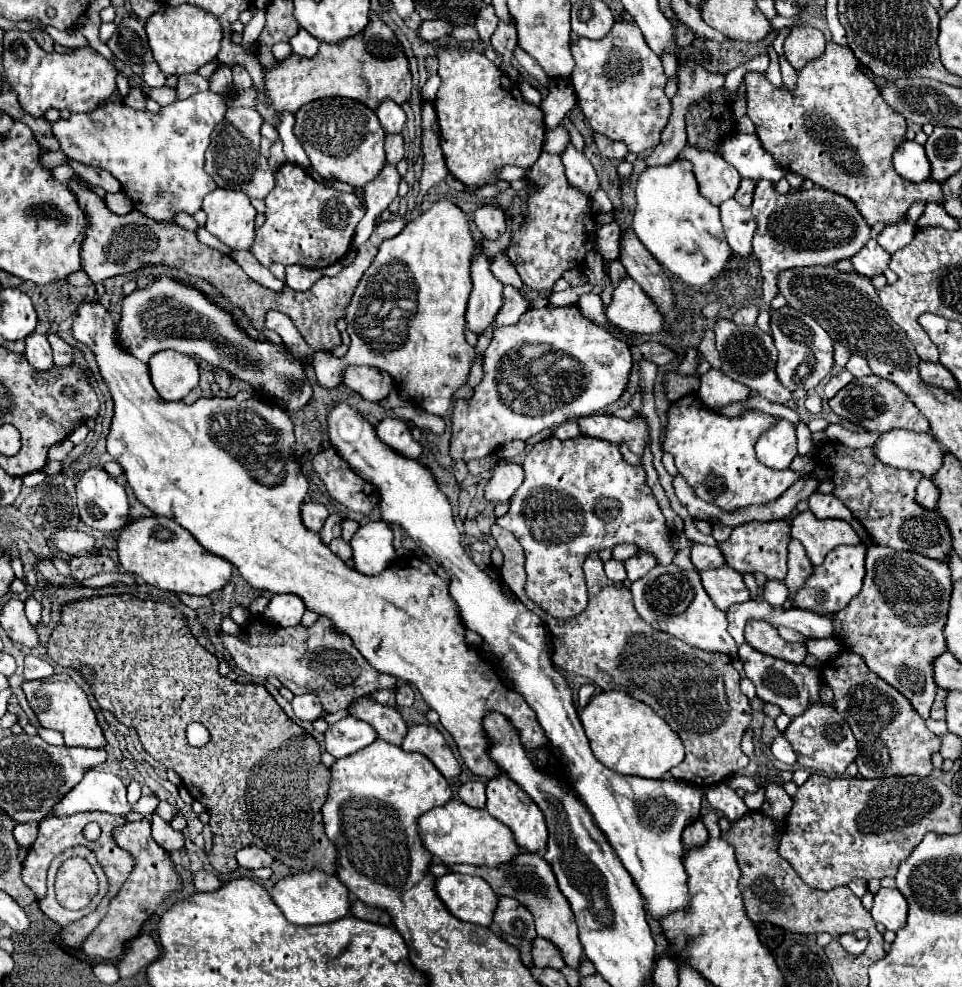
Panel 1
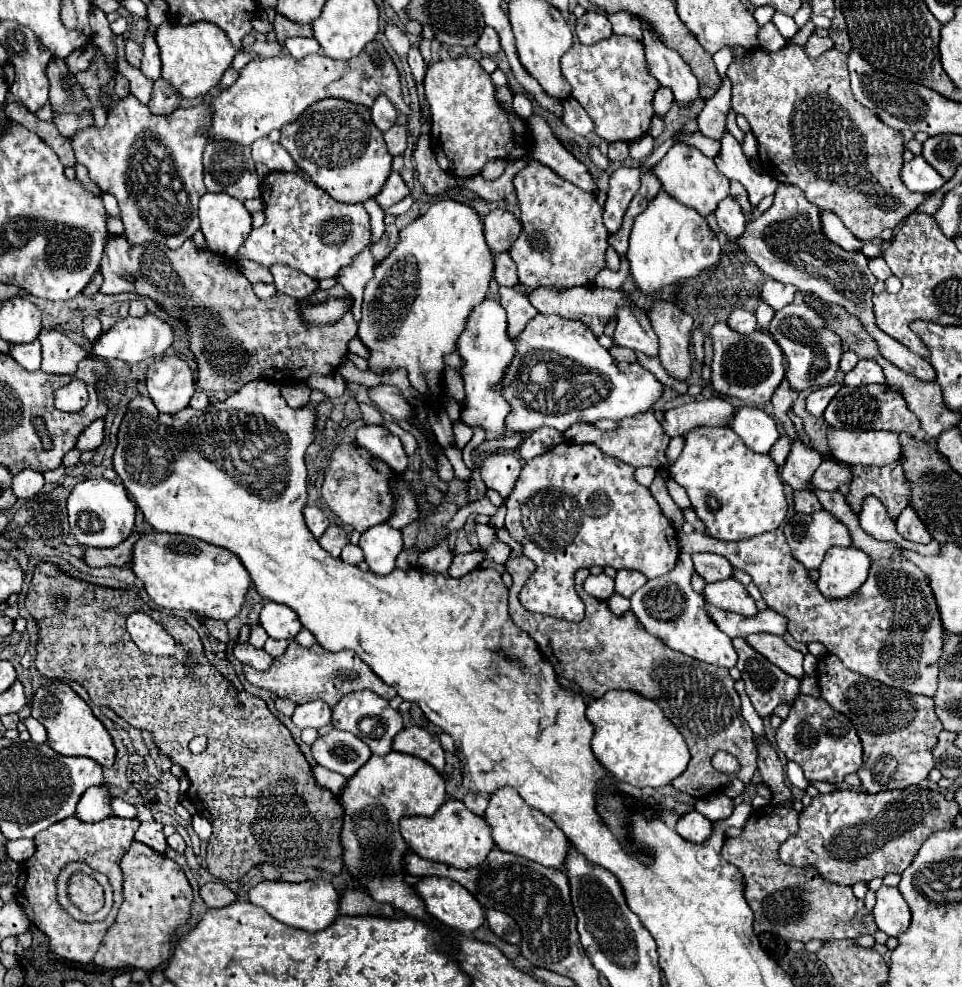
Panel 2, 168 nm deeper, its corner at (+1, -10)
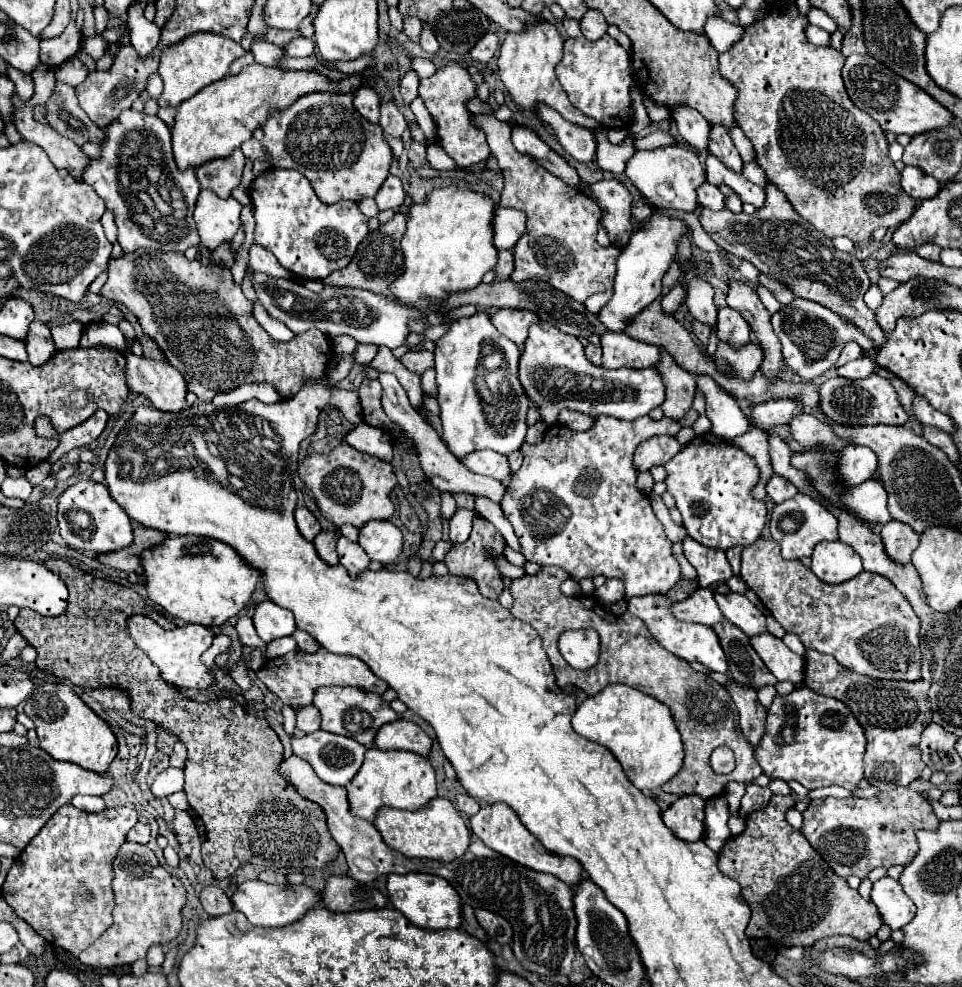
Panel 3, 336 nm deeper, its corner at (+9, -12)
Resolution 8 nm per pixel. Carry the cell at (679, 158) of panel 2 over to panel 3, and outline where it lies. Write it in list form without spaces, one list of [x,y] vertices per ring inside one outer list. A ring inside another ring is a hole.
[[[662,146],[654,150],[638,150],[626,162],[626,176],[648,198],[654,208],[672,208],[694,212],[698,208],[696,190],[706,182],[706,172],[698,156],[686,146]]]

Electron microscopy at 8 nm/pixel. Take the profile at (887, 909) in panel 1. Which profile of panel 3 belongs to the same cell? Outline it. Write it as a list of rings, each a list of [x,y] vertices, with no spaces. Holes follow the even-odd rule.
[[[882,878],[874,882],[872,902],[880,912],[882,924],[886,924],[892,932],[902,930],[916,914],[914,902],[904,894],[902,886],[892,878]]]

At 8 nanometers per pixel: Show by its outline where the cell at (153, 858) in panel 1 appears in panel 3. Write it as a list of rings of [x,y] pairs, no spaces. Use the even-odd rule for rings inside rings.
[[[124,842],[114,860],[114,880],[112,888],[116,894],[114,906],[114,924],[102,938],[98,938],[88,950],[78,958],[84,966],[92,968],[114,968],[134,964],[140,958],[146,958],[146,952],[154,944],[172,942],[182,930],[182,908],[186,906],[186,888],[180,878],[170,874],[160,866],[154,852],[144,844]]]

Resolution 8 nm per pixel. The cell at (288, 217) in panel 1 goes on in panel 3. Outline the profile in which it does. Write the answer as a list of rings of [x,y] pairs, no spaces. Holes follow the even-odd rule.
[[[270,168],[252,182],[252,204],[256,216],[254,244],[272,252],[278,262],[298,278],[324,280],[334,270],[350,264],[360,240],[368,234],[368,218],[354,202],[326,206],[314,194],[304,174],[296,170]]]

